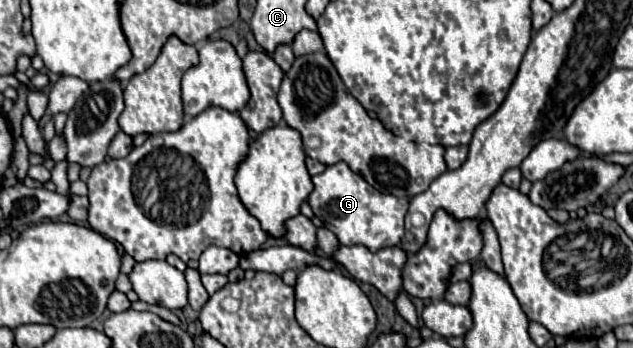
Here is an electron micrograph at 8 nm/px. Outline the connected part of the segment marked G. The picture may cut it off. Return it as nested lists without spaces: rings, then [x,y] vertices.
[[[337,162],[325,168],[325,172],[313,176],[313,192],[307,202],[313,208],[313,214],[323,220],[325,228],[329,228],[343,246],[365,246],[371,252],[395,246],[401,242],[405,226],[405,214],[409,200],[393,194],[383,194],[375,190],[371,184],[363,180],[363,176],[351,172],[345,162]]]

